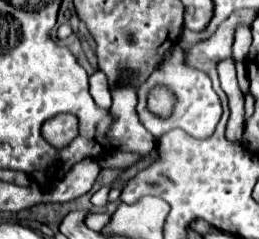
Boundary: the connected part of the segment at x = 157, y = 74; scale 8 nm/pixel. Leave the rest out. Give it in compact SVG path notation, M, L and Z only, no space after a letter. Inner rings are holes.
M175 47L175 49L171 49L171 51L165 55L163 63L147 77L147 81L141 83L141 87L139 87L137 115L139 115L141 123L143 123L155 137L161 137L163 133L167 133L167 131L179 127L179 129L187 131L187 133L193 135L193 137L205 139L205 137L209 137L209 135L215 131L215 127L217 127L217 123L219 123L219 119L221 119L221 101L219 101L217 93L215 93L213 87L211 87L211 79L209 79L203 71L191 67L191 65L185 61L185 51L183 51L181 47ZM155 83L169 85L169 87L177 93L177 107L175 107L173 117L169 117L169 119L159 119L159 117L155 117L153 113L147 111L147 91L149 91L149 87L153 87Z

